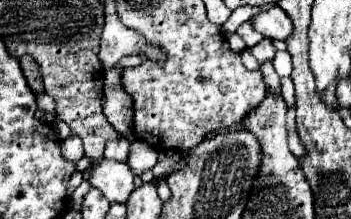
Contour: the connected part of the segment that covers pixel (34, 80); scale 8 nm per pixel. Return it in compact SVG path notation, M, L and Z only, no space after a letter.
M20 57L20 67L22 67L22 71L24 71L24 77L26 77L30 89L32 89L36 95L40 95L40 93L44 91L44 87L42 87L40 69L36 67L36 63L34 63L30 57Z

